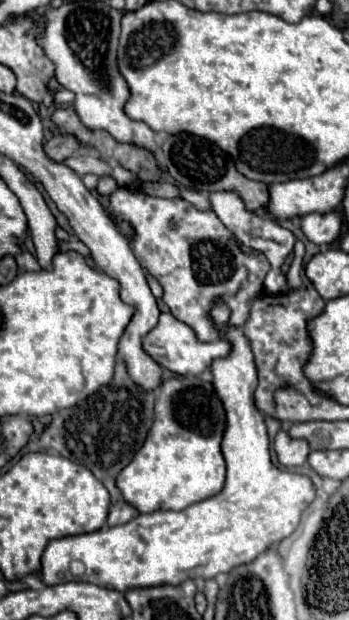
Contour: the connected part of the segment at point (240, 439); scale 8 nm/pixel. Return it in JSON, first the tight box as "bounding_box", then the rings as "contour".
{"bounding_box":[40,328,316,592],"contour":[[[228,328],[224,338],[232,344],[232,352],[212,362],[212,382],[228,418],[222,440],[228,470],[224,490],[180,512],[156,510],[120,526],[52,540],[42,554],[40,576],[44,584],[70,582],[74,578],[68,572],[72,560],[82,560],[86,566],[80,580],[116,588],[118,592],[126,592],[126,588],[180,584],[186,578],[198,576],[214,578],[220,572],[230,572],[236,566],[252,562],[258,554],[296,530],[302,512],[316,496],[314,484],[306,474],[286,472],[272,464],[264,414],[254,404],[258,376],[248,340],[240,328]]]}

